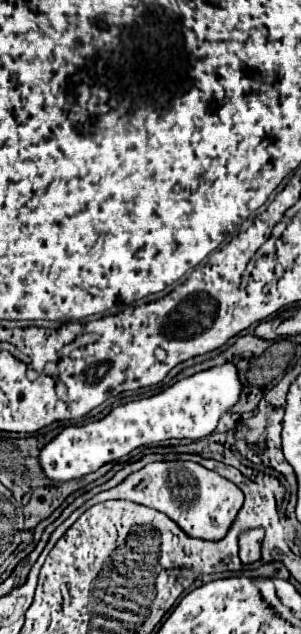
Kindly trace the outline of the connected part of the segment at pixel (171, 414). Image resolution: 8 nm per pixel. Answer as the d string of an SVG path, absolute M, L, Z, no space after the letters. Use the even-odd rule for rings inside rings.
M233 362L201 370L189 378L183 378L167 390L121 404L113 408L105 418L87 422L83 426L63 428L49 444L41 448L39 466L49 480L75 480L89 472L95 472L111 460L119 460L139 446L159 444L169 438L201 440L217 428L221 416L229 412L243 394L243 382Z

